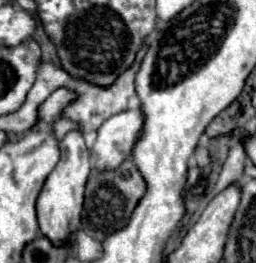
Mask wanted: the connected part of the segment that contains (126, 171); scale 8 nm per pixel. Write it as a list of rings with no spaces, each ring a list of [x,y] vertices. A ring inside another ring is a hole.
[[[132,158],[124,160],[116,170],[92,170],[86,184],[86,198],[82,210],[82,232],[90,238],[102,242],[116,230],[122,230],[130,218],[142,196],[146,194],[146,180],[138,172]]]

